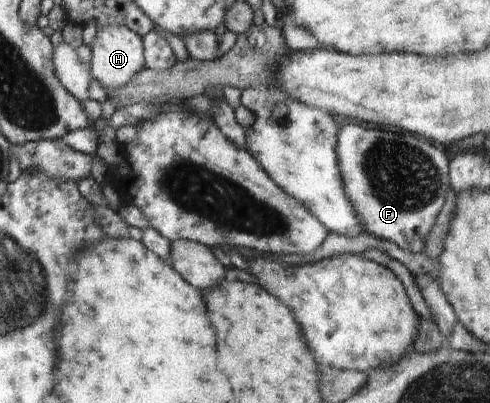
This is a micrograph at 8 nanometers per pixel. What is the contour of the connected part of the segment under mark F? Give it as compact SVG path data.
M349 123L341 126L336 152L346 196L368 234L390 240L402 250L410 250L414 254L423 252L427 234L432 225L435 225L446 196L450 194L449 160L444 150L438 150L428 140L418 138L412 133L368 129L360 124Z

